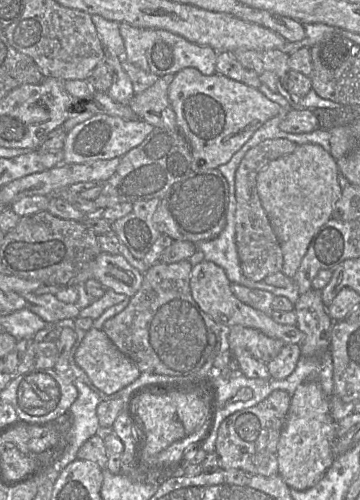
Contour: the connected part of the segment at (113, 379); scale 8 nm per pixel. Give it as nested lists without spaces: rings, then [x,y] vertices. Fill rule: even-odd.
[[[92,328],[80,344],[75,361],[92,383],[105,394],[113,394],[135,381],[141,372],[103,330]]]

